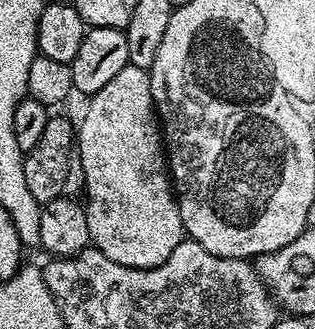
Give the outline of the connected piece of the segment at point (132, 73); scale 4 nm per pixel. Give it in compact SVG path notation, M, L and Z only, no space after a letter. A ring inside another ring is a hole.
M126 65L113 79L109 79L109 83L105 83L105 87L101 87L101 91L90 94L85 106L84 117L77 125L77 165L78 168L79 165L83 168L83 181L87 184L85 208L87 210L91 245L102 251L105 255L109 255L109 259L113 259L113 263L121 263L125 267L133 267L134 269L152 269L157 267L161 263L165 263L169 259L169 255L173 255L174 249L184 241L185 234L183 224L181 223L181 215L179 214L177 194L168 173L169 166L163 147L161 122L157 116L153 91L151 90L150 72L141 67Z

